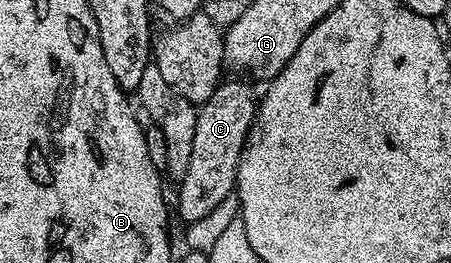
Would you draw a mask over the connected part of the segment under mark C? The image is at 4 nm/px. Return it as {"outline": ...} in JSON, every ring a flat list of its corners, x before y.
{"outline":[[228,78,220,82,219,88,197,110,197,133,193,133,193,154,189,161,189,170,183,179,178,180,179,215,187,223,199,223,207,219,223,202,232,198,237,177,237,165,241,161,243,147,247,143,247,134,255,120,257,91,250,87,250,82,242,83,239,79]]}

